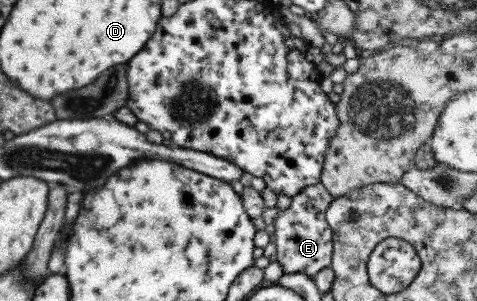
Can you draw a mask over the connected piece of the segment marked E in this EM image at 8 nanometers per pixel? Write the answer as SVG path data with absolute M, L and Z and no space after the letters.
M313 184L290 198L289 206L278 211L273 221L276 261L282 267L283 274L301 272L313 277L321 268L331 266L331 252L333 249L331 228L325 221L325 210L334 197L322 186Z

